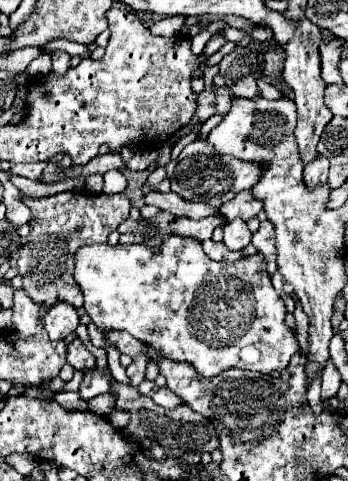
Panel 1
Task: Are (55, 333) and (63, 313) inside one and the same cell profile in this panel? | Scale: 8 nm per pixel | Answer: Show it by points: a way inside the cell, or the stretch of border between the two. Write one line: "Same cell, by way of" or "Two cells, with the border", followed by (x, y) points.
Same cell, by way of (60, 323)

